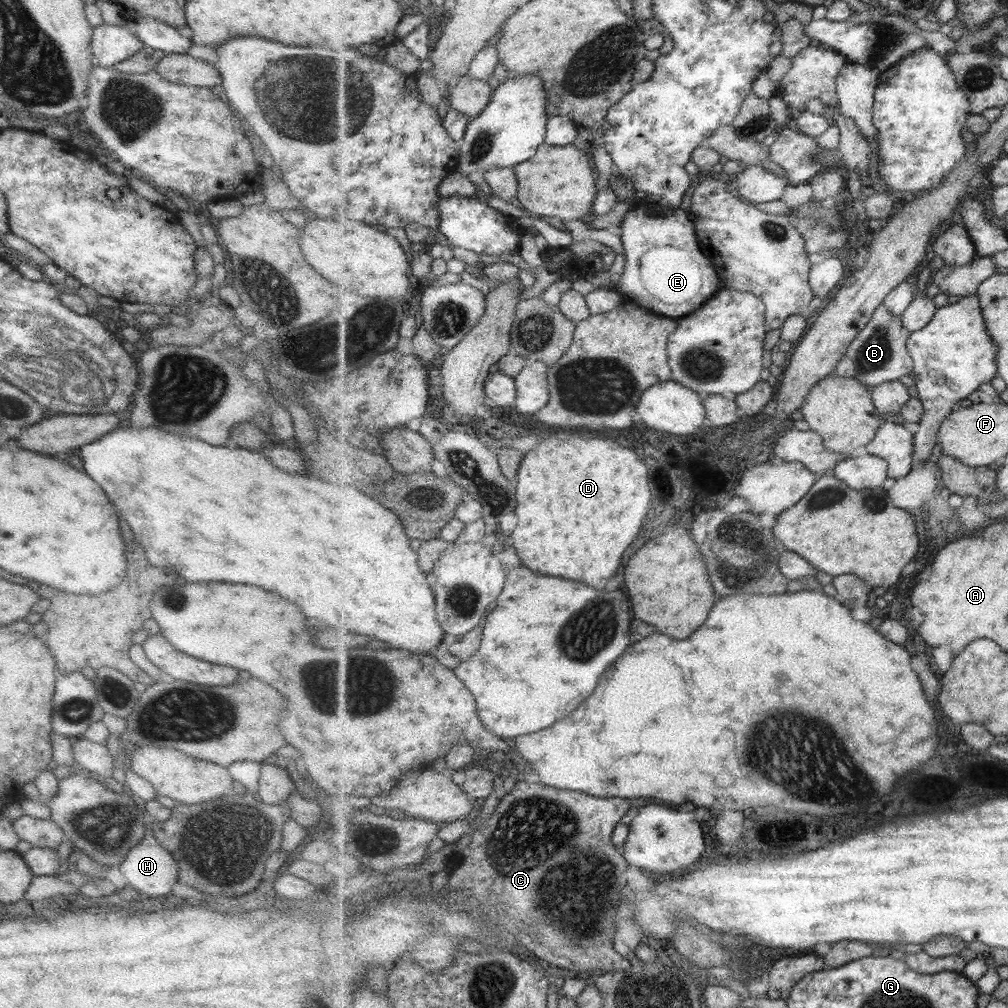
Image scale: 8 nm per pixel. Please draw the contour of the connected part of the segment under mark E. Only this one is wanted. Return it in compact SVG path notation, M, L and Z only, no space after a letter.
M642 202L626 213L621 228L626 259L615 290L622 296L658 315L679 320L699 310L722 289L720 273L701 249L696 225L683 208L662 214Z

